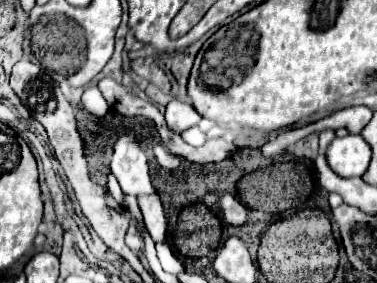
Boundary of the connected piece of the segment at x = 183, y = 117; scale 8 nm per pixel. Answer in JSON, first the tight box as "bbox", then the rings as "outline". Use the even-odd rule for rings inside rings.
{"bbox":[166,100,202,132],"outline":[[[170,100],[168,106],[166,106],[166,122],[168,122],[168,128],[174,130],[174,132],[184,132],[192,126],[196,126],[198,122],[202,120],[202,116],[186,102],[180,102],[180,100]]]}

